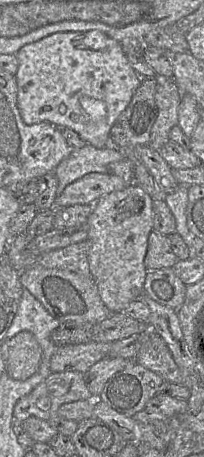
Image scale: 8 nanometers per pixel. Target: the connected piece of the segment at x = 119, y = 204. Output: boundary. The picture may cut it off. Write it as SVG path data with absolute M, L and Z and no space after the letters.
M130 184L120 191L101 196L92 206L88 218L89 242L88 261L92 278L100 297L111 314L123 313L128 304L144 292L147 270L144 258L147 252L148 237L153 230L153 199L136 184Z

